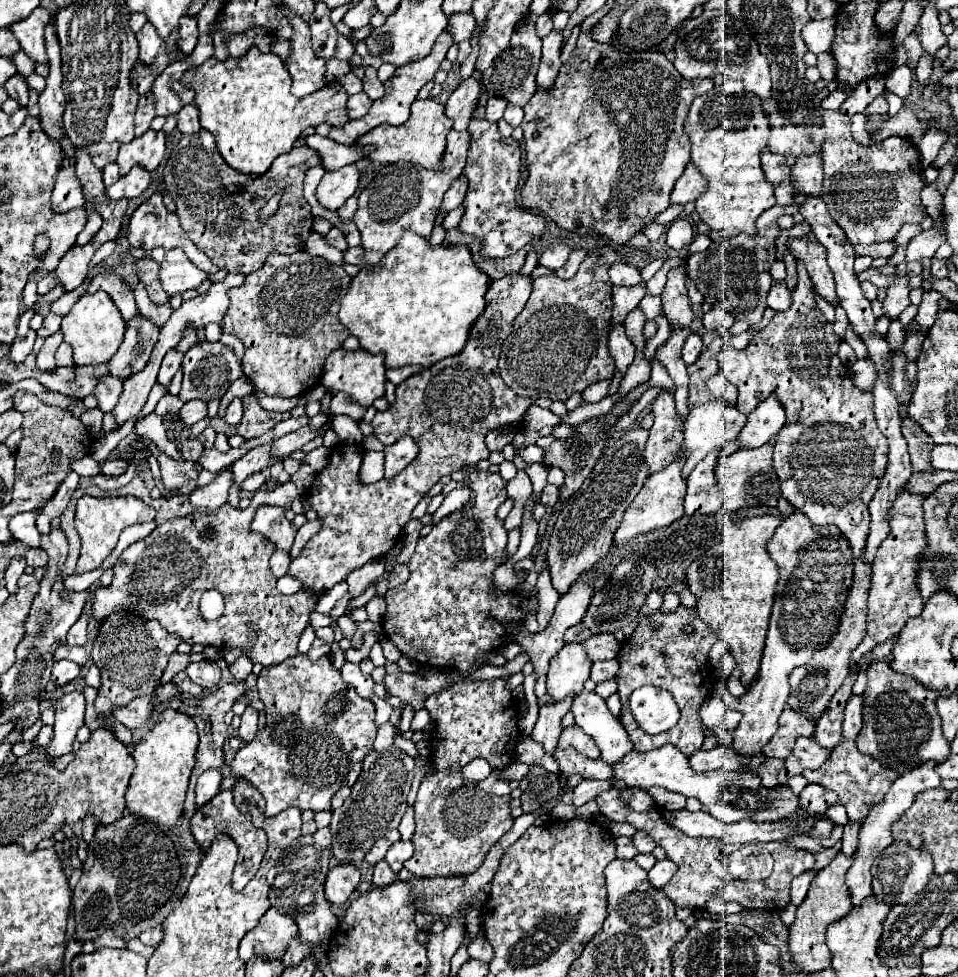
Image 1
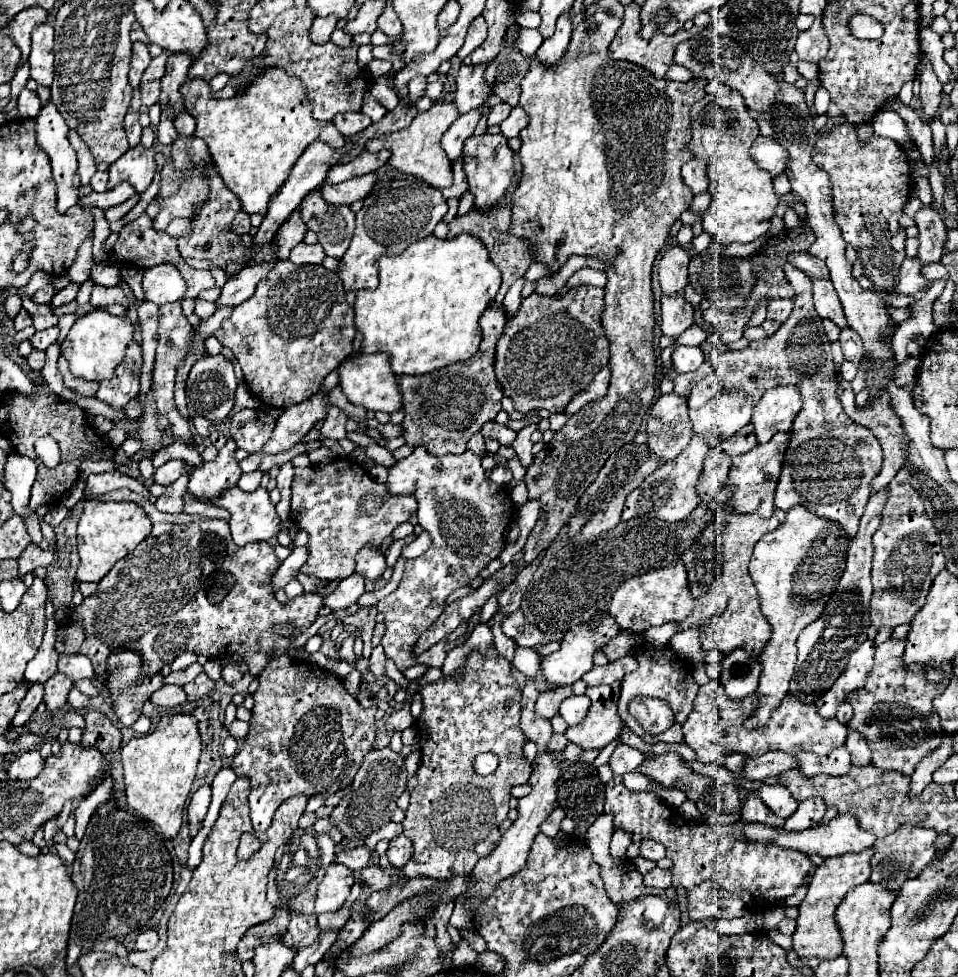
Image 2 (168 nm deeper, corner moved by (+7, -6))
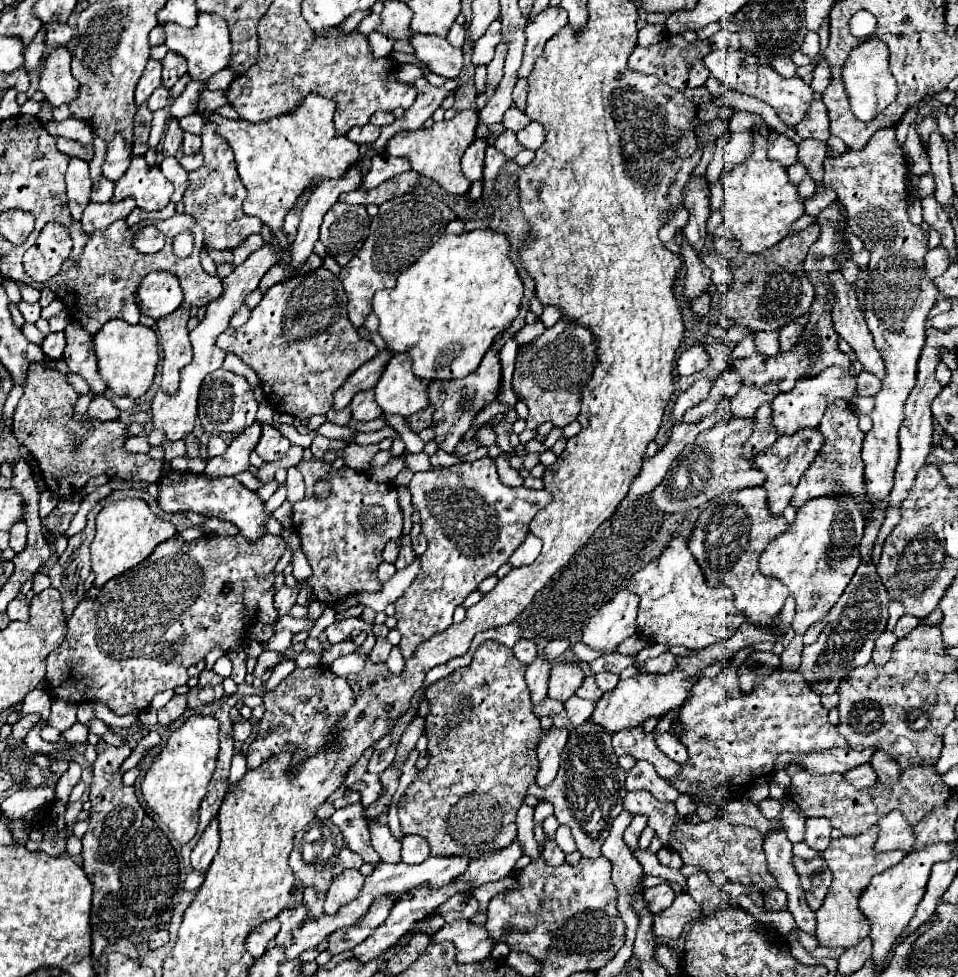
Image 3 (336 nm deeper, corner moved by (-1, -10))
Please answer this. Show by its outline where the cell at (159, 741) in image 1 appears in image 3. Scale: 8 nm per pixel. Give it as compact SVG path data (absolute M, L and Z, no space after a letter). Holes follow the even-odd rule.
M192 715L170 737L160 753L152 759L146 771L140 791L146 805L158 815L158 819L172 831L174 839L188 843L198 827L198 807L206 795L208 781L212 779L218 757L218 721L214 717Z

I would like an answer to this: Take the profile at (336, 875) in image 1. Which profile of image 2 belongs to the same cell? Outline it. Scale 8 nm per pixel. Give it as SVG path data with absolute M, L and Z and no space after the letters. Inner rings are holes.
M332 863L324 875L324 879L318 885L316 893L316 907L314 913L326 913L326 911L338 911L344 901L350 895L350 889L354 885L354 875L348 867L342 867L338 863Z

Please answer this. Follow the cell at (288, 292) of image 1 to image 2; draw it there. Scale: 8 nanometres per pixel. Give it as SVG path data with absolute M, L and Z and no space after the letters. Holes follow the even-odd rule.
M292 261L276 263L270 275L258 283L256 293L242 305L234 307L232 315L214 333L214 337L236 355L244 371L244 383L252 395L276 409L298 405L318 393L326 375L348 357L348 345L352 353L354 335L354 309L350 307L348 317L348 301L338 275L326 271L322 265L296 265Z

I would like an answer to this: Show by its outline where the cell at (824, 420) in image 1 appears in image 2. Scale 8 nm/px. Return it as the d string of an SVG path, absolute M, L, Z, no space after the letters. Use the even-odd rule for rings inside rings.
M796 267L784 269L784 273L796 291L794 311L788 317L788 321L772 337L766 337L764 341L752 341L742 351L722 351L722 353L714 351L710 355L712 367L714 367L714 373L722 379L726 391L742 391L744 395L750 395L752 403L756 403L764 391L774 389L778 385L798 387L798 391L802 393L804 407L798 413L798 417L792 425L792 431L790 431L792 439L790 439L790 447L786 451L786 463L782 467L782 475L780 475L780 481L776 487L776 507L782 511L790 511L790 507L794 507L794 505L804 505L808 511L814 511L816 515L842 523L842 527L846 527L846 531L852 539L858 531L858 523L860 523L862 511L866 507L866 499L872 493L870 481L880 473L880 467L882 467L882 447L870 429L866 429L866 427L854 423L850 417L846 417L846 413L836 397L836 387L838 387L836 367L832 361L832 353L830 353L830 341L824 333L818 313L814 311L812 281L808 279L806 273L802 273Z

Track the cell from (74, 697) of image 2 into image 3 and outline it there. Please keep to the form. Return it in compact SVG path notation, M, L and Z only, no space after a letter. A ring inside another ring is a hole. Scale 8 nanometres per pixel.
M90 703L90 705L92 705L92 711L94 711L96 719L100 719L106 725L112 725L112 727L130 727L136 719L136 715L126 715L126 717L114 715L110 709L106 709L104 703Z

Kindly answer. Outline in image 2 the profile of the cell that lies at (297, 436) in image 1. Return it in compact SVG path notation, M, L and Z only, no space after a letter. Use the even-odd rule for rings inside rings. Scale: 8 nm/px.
M332 405L328 409L328 415L326 415L326 419L322 423L322 429L320 429L322 437L326 437L326 439L346 437L346 421L348 421L348 415L342 409L338 409L336 405Z

